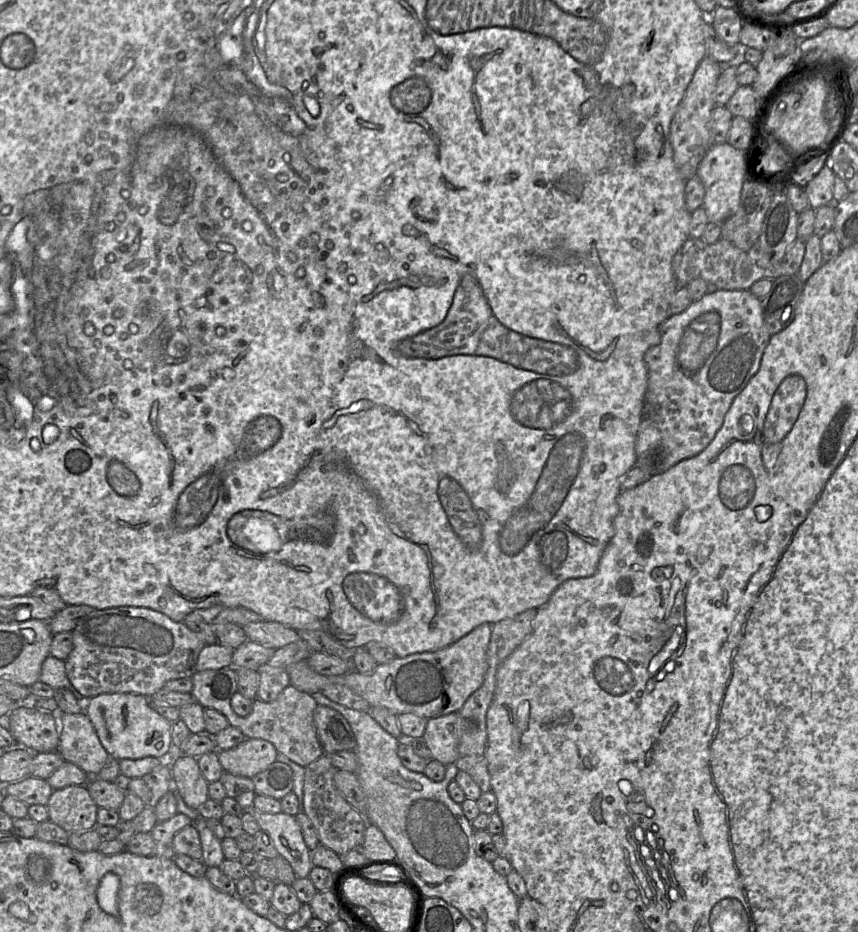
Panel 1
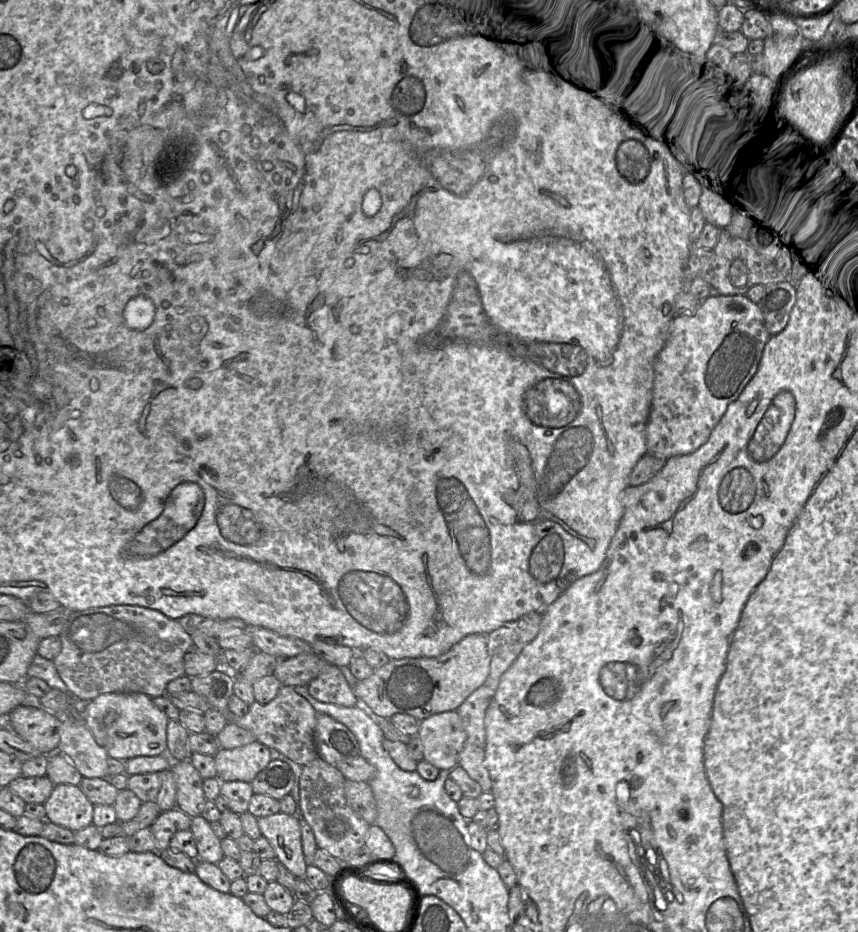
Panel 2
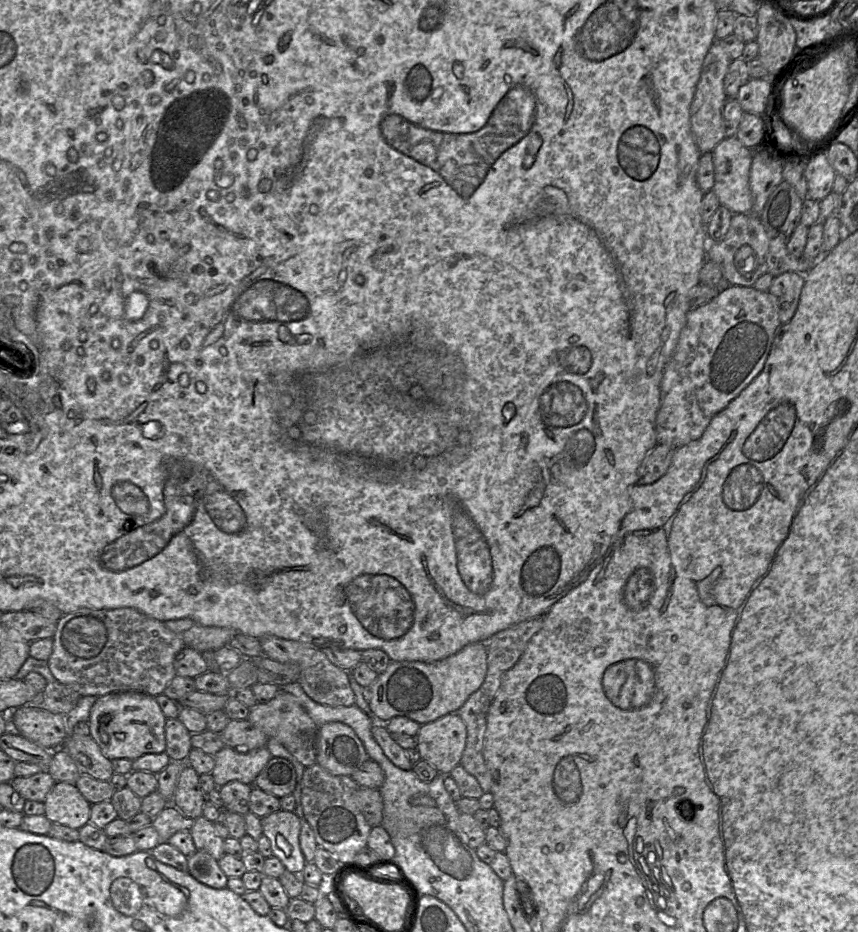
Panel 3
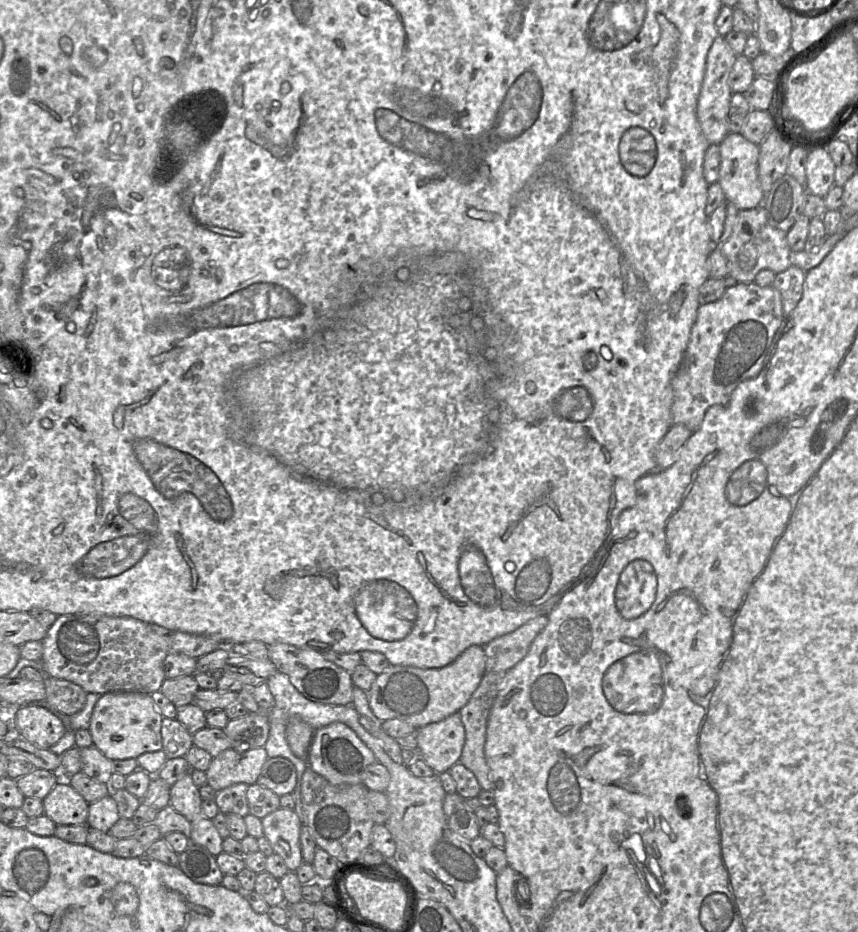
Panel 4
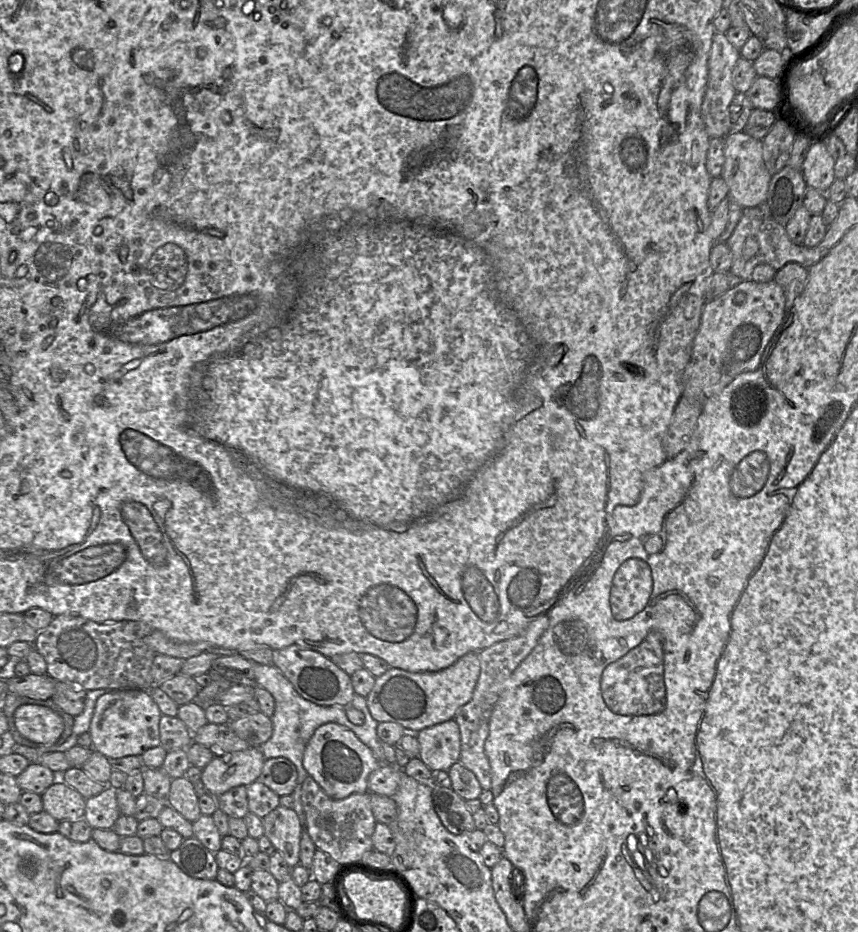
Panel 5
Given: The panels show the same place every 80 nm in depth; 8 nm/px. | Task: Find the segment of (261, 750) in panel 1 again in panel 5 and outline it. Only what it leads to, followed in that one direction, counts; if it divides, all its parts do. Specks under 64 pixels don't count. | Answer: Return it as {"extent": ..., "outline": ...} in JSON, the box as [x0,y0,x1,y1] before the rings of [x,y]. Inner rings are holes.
{"extent":[201,747,265,796],"outline":[[[257,747],[214,756],[202,769],[201,781],[209,794],[220,796],[233,787],[247,786],[258,781],[265,760]]]}

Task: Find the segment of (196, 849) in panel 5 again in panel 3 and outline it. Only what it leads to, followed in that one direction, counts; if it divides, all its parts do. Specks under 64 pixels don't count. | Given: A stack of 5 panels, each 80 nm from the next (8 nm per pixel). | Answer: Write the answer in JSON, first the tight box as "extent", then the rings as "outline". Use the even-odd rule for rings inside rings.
{"extent":[188,850,228,889],"outline":[[[196,850],[188,858],[188,873],[200,883],[214,889],[227,887],[228,878],[218,861],[204,851]]]}

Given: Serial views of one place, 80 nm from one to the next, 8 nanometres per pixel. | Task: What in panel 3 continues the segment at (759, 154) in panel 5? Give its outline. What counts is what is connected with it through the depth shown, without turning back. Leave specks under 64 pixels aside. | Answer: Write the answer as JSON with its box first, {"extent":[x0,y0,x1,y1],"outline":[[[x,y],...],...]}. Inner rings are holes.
{"extent":[712,136,753,214],"outline":[[[736,136],[726,137],[712,150],[714,186],[720,205],[733,214],[752,211],[753,196],[749,177],[753,150],[745,147]]]}

